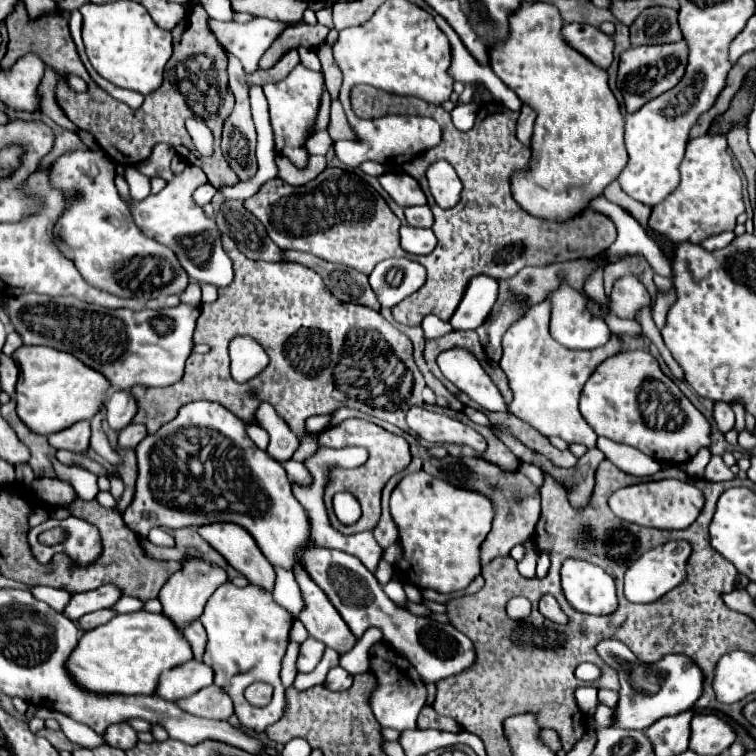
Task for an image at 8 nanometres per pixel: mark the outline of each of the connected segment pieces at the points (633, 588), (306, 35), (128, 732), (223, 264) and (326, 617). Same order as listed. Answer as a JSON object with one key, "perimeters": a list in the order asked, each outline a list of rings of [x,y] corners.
{"perimeters":[[[[675,541],[675,543],[659,545],[651,551],[643,553],[625,571],[625,597],[633,603],[635,601],[657,601],[667,591],[671,591],[673,587],[677,587],[685,581],[689,555],[691,555],[691,545],[687,541]]],[[[316,23],[315,25],[297,25],[297,27],[289,27],[281,33],[281,37],[263,53],[259,67],[261,69],[271,69],[289,49],[297,49],[297,47],[309,47],[309,49],[317,49],[321,43],[325,43],[329,29]]],[[[115,723],[113,727],[109,727],[109,731],[105,731],[103,739],[119,749],[131,749],[133,745],[137,745],[137,733],[131,725],[127,723]]],[[[159,143],[153,148],[150,157],[140,163],[141,172],[146,172],[148,177],[158,174],[167,181],[167,187],[157,195],[149,195],[143,201],[131,203],[135,223],[147,237],[153,237],[173,249],[191,279],[211,283],[215,287],[227,287],[235,275],[233,263],[221,245],[221,231],[217,229],[215,219],[209,219],[203,209],[193,201],[193,191],[199,185],[207,183],[207,177],[199,167],[193,165],[187,165],[181,173],[173,173],[170,167],[172,157],[173,149],[169,149],[169,145],[165,143]]],[[[301,563],[293,565],[293,573],[305,603],[303,611],[299,613],[299,621],[305,625],[309,635],[335,649],[337,653],[347,653],[349,649],[353,649],[355,637],[349,631],[347,623],[341,619],[339,611],[329,601],[329,597],[317,587],[315,581],[311,581]]]]}

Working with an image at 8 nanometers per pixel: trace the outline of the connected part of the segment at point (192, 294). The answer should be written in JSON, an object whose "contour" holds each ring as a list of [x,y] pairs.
{"contour":[[[191,281],[187,285],[187,289],[179,295],[183,303],[189,303],[189,305],[201,305],[201,285],[197,281]]]}

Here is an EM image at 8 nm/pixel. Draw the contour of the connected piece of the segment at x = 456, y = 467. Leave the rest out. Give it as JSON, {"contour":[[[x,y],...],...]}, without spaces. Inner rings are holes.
{"contour":[[[401,431],[399,435],[405,437],[407,443],[411,445],[411,455],[421,457],[423,469],[427,473],[431,473],[443,481],[449,481],[455,487],[467,487],[467,489],[483,491],[495,503],[497,515],[495,515],[491,533],[487,535],[487,539],[481,545],[481,561],[491,561],[495,557],[509,555],[511,547],[515,547],[517,543],[525,543],[533,535],[535,523],[539,521],[539,513],[541,513],[541,497],[539,490],[526,476],[521,475],[522,473],[503,472],[499,467],[493,467],[491,463],[477,459],[477,457],[451,457],[451,455],[447,455],[443,459],[437,459],[437,457],[429,455],[429,451],[425,447],[421,447],[419,441],[415,437],[411,437],[409,433]]]}

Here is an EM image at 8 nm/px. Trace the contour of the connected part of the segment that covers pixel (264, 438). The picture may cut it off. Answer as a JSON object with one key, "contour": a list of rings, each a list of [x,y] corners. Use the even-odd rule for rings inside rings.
{"contour":[[[249,425],[249,427],[247,427],[247,435],[251,437],[251,441],[253,441],[259,449],[267,449],[269,435],[267,435],[265,429],[261,429],[259,425]]]}

